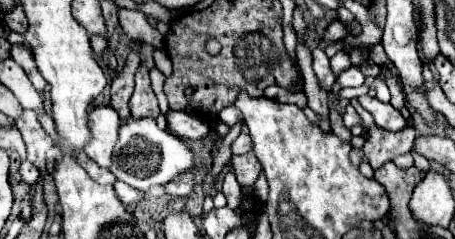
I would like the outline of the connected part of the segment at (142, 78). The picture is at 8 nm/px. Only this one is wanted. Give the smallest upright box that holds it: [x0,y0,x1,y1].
[130,64,160,118]

